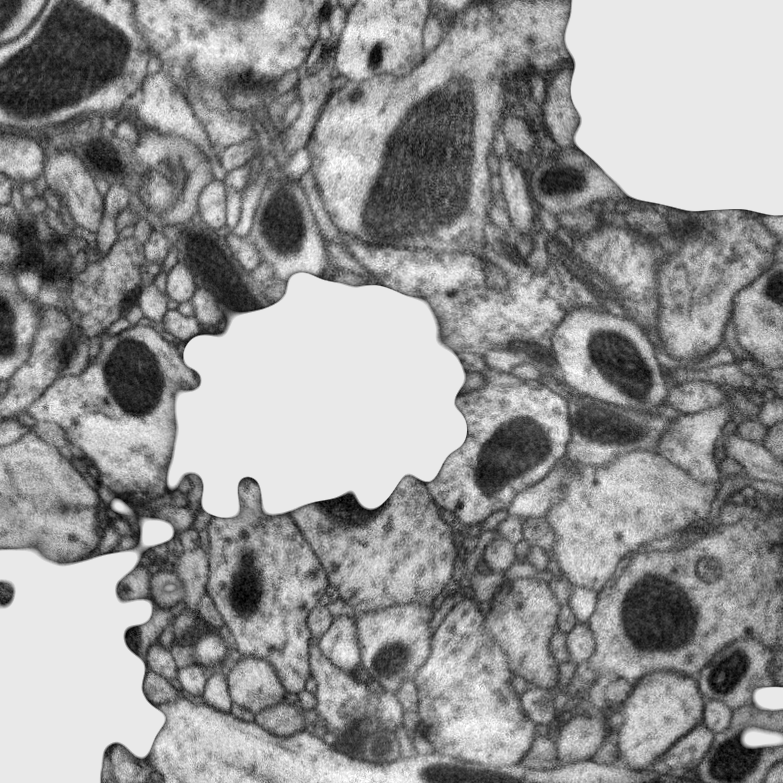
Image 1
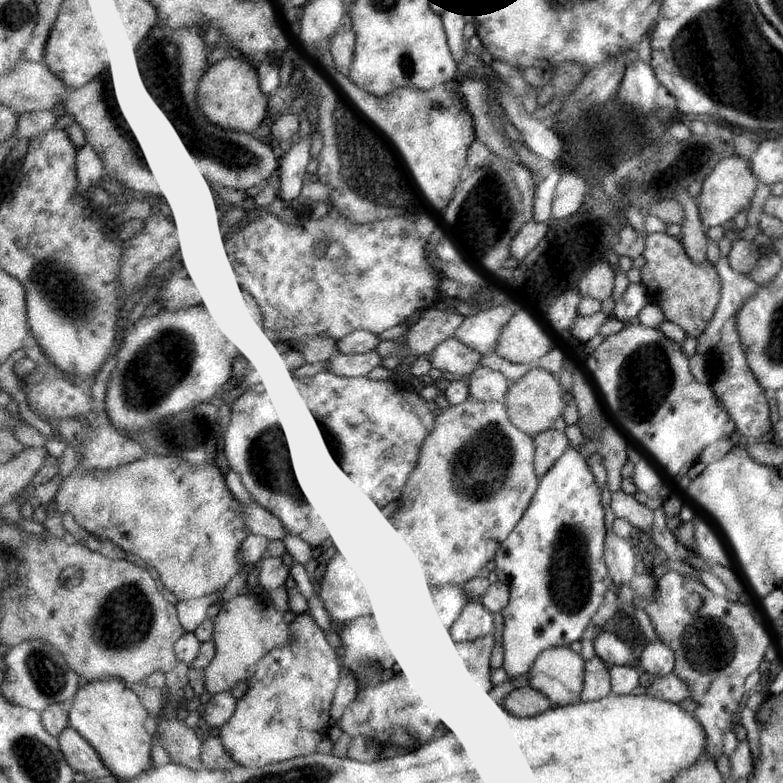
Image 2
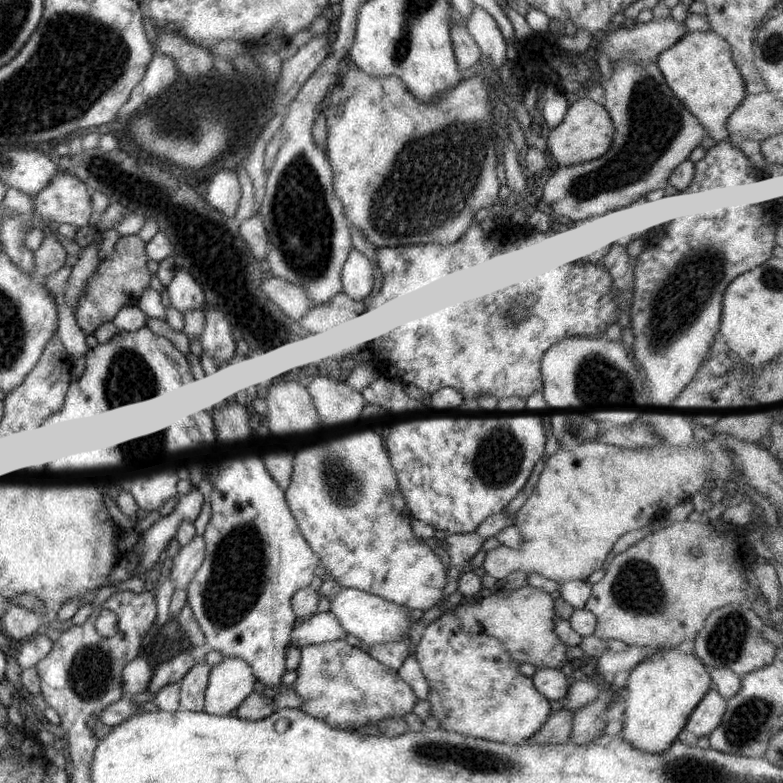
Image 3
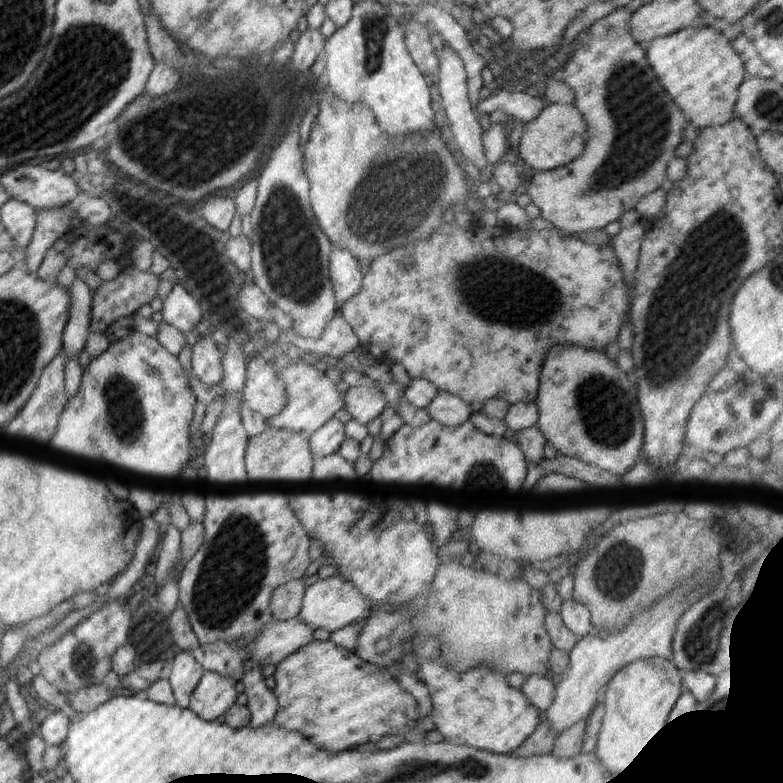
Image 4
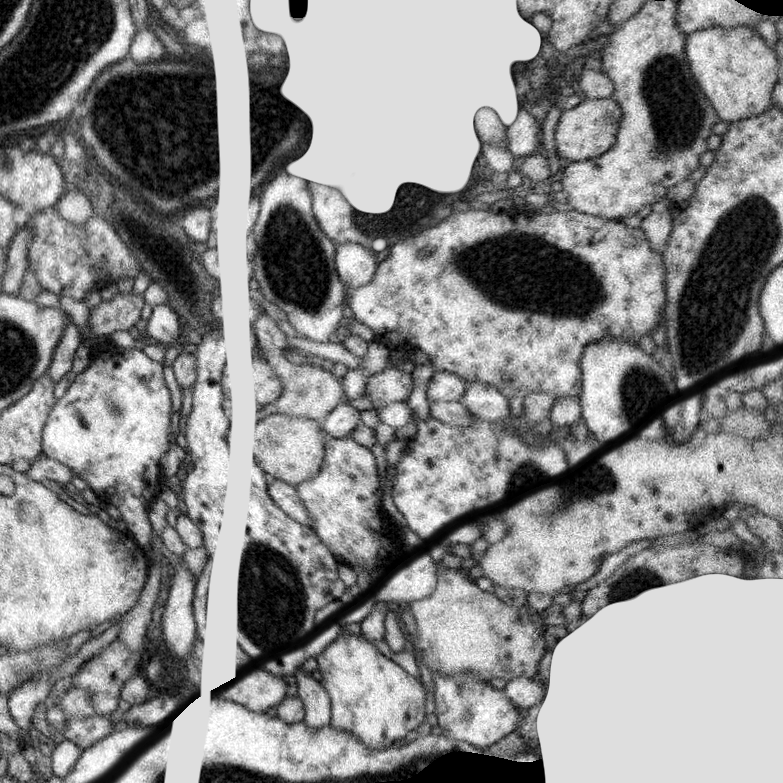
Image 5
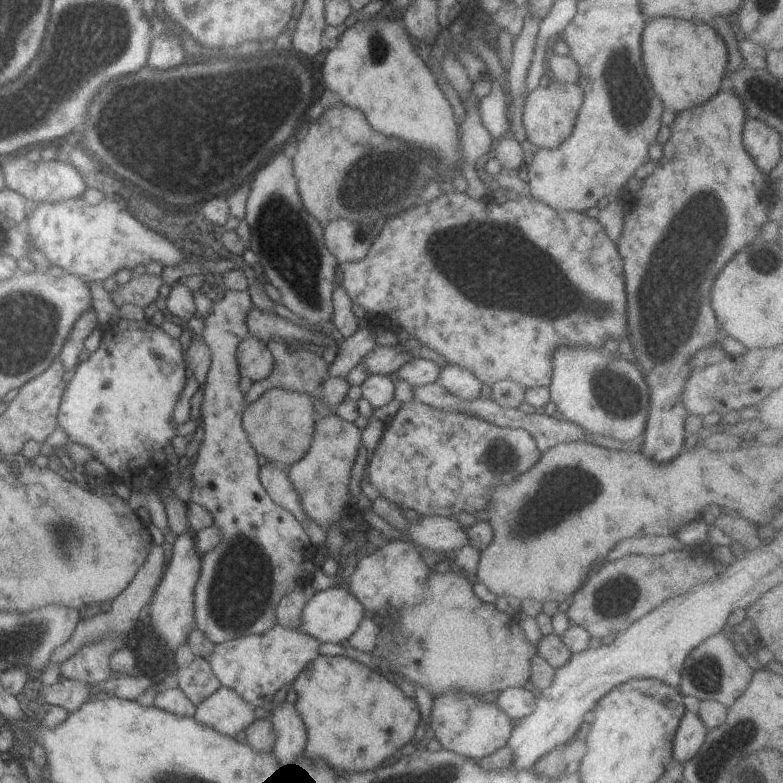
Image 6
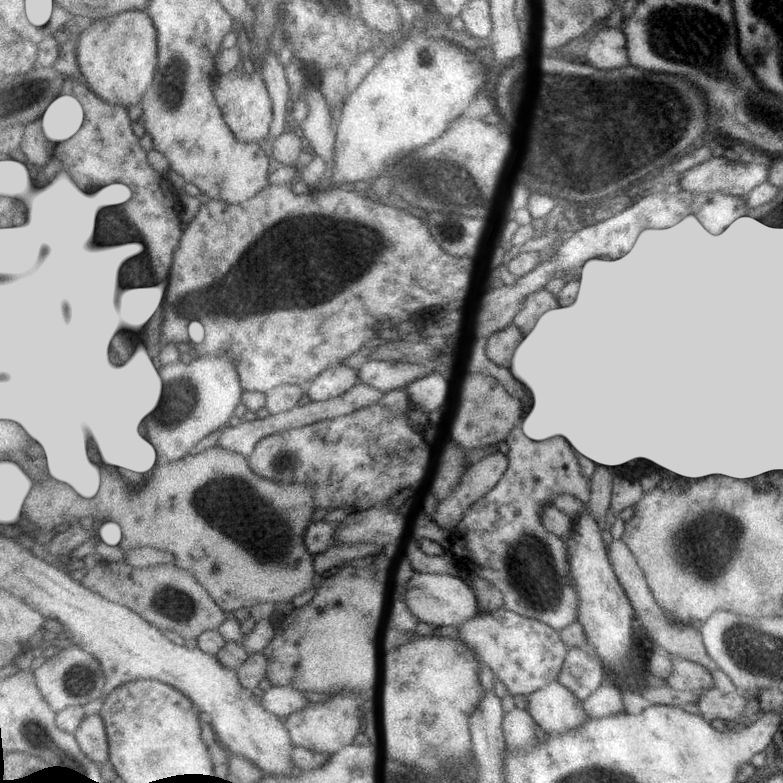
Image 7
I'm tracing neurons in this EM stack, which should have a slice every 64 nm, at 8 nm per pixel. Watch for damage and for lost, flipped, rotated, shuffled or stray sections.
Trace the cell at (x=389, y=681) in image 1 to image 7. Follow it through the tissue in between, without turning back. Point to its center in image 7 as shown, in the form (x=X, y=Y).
(x=439, y=599)

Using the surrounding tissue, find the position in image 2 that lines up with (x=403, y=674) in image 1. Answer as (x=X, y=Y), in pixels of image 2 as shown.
(x=348, y=676)

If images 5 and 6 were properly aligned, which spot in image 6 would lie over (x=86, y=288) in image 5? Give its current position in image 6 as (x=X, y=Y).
(x=101, y=264)

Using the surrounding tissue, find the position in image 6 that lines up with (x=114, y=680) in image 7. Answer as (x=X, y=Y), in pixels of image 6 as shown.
(x=669, y=676)

